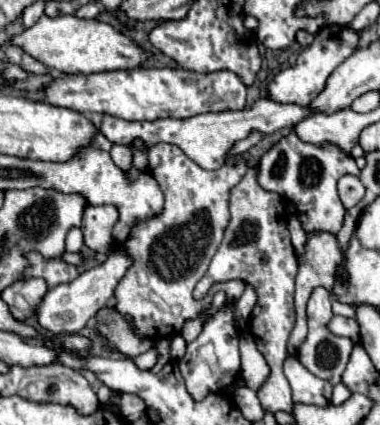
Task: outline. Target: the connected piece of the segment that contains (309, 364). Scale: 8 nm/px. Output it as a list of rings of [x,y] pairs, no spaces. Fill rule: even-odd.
[[[315,288],[315,292],[311,294],[311,300],[307,304],[307,318],[309,318],[309,334],[307,334],[307,340],[301,344],[297,358],[311,374],[315,374],[331,384],[339,384],[355,342],[351,338],[335,336],[327,330],[327,322],[333,318],[333,312],[331,312],[331,298],[325,288]]]

